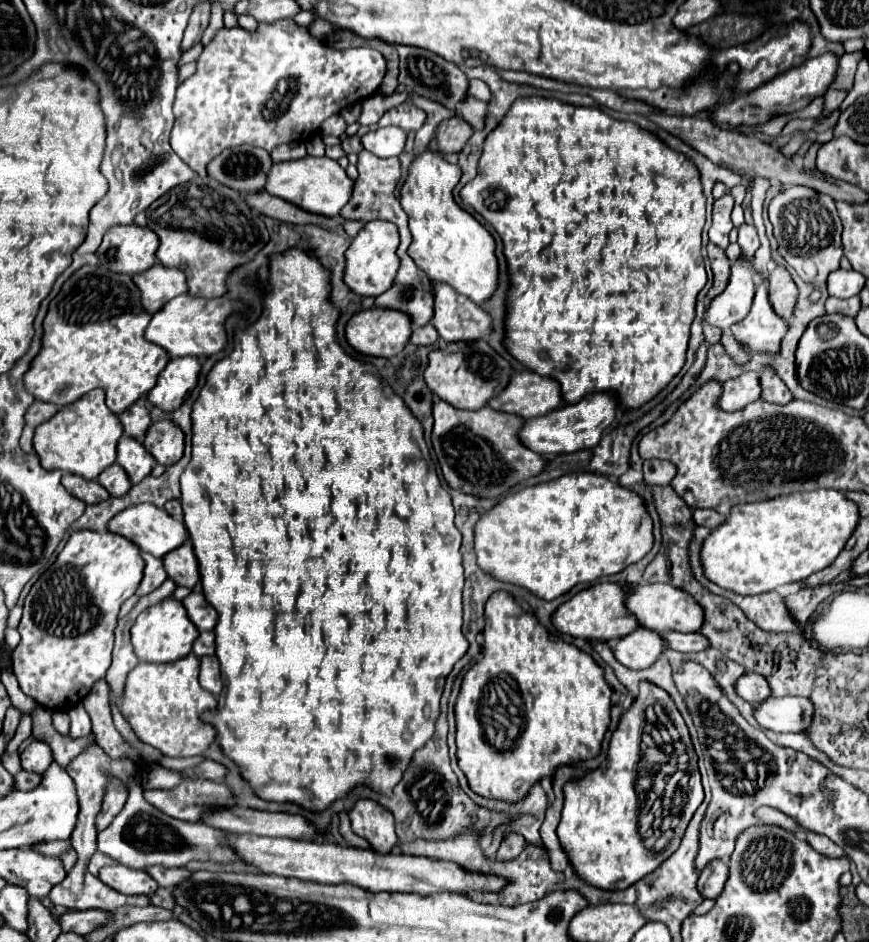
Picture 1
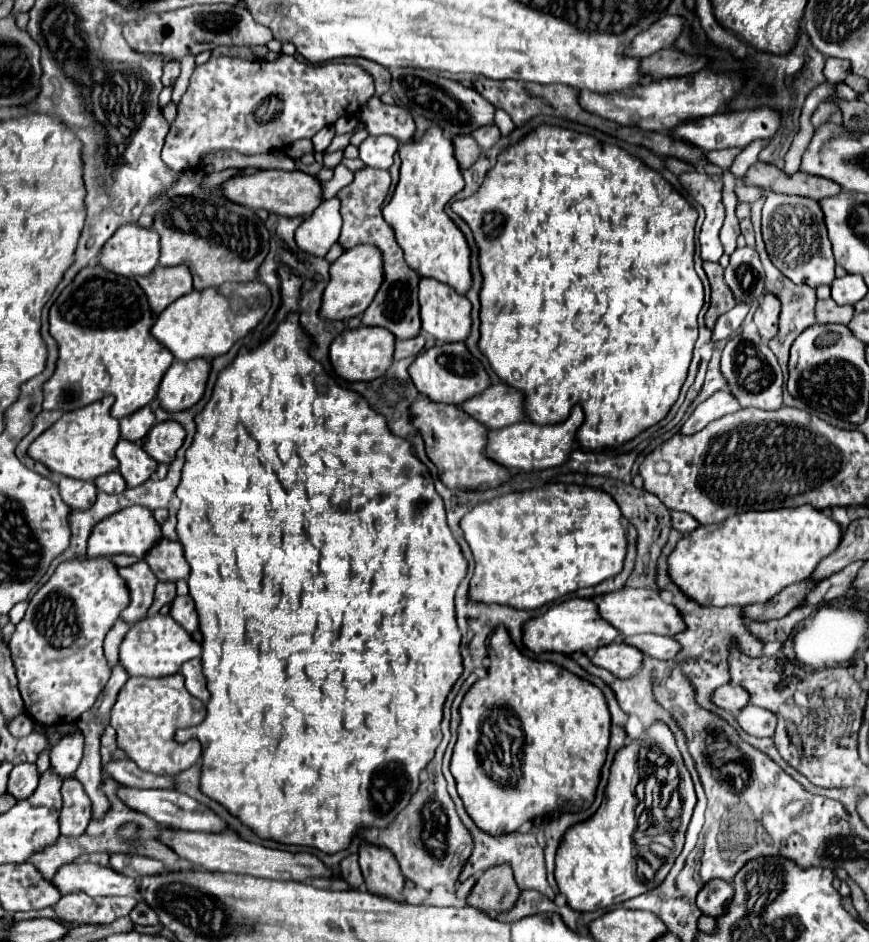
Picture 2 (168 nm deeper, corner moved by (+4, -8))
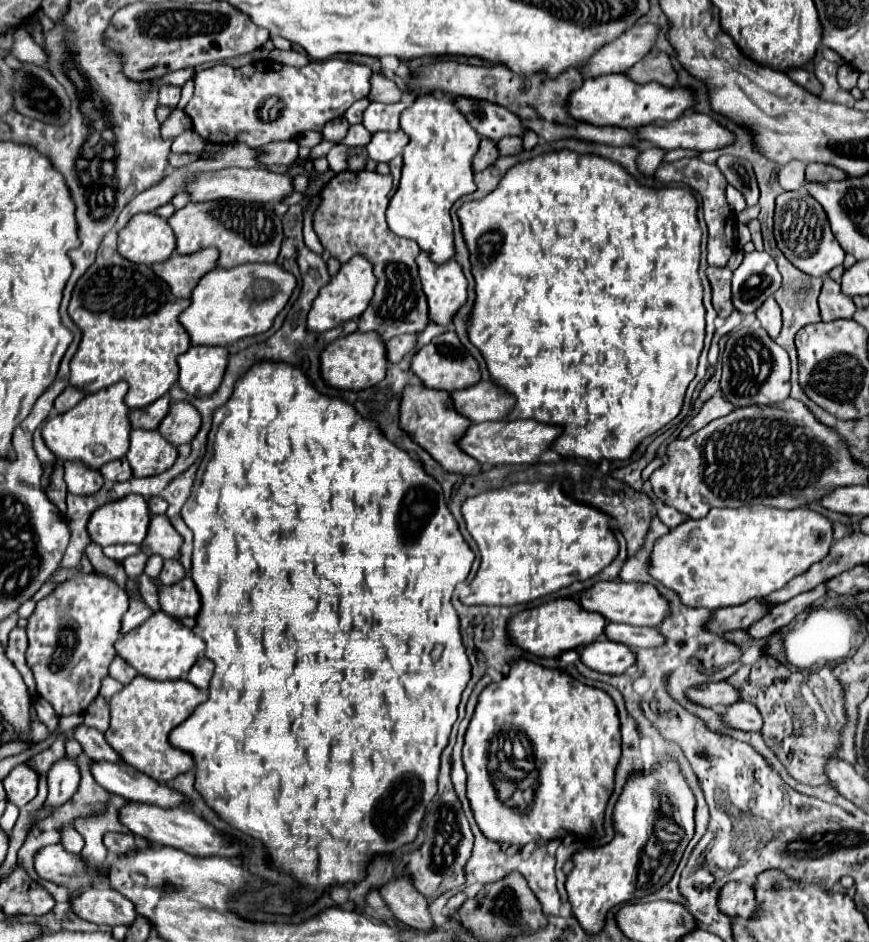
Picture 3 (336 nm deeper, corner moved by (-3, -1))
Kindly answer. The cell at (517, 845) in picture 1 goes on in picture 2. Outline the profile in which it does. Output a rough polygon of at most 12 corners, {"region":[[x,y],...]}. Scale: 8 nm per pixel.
{"region":[[508,865],[476,881],[466,905],[490,917],[510,911],[520,889]]}

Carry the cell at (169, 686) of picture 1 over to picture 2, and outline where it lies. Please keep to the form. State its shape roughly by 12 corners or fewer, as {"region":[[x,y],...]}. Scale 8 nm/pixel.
{"region":[[182,675],[130,677],[110,711],[116,745],[142,771],[178,775],[198,741],[174,731],[206,711]]}

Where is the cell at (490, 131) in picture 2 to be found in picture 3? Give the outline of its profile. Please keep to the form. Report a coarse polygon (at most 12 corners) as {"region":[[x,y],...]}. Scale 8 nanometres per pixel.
{"region":[[505,136],[497,142],[501,154],[517,154],[523,148],[519,136]]}

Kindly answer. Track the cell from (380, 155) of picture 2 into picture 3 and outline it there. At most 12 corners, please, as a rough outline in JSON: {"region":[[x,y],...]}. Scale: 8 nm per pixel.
{"region":[[375,132],[365,146],[375,162],[391,162],[405,148],[405,132]]}

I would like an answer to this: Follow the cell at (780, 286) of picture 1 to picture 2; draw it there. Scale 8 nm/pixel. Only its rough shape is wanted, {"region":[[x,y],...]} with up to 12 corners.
{"region":[[766,293],[754,313],[754,323],[764,339],[778,331],[780,303]]}

